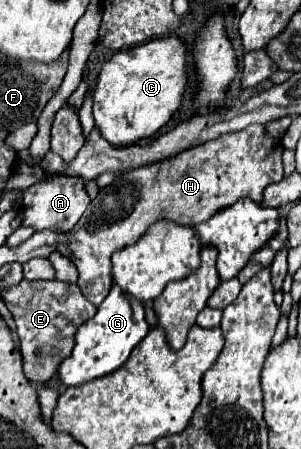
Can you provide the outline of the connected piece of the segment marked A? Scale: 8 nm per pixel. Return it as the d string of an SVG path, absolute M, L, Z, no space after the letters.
M52 176L52 180L38 182L24 190L22 200L22 214L24 214L24 226L32 226L34 230L56 230L56 232L68 232L74 228L74 224L80 220L84 210L88 208L90 198L84 190L82 178L68 178L68 176Z

